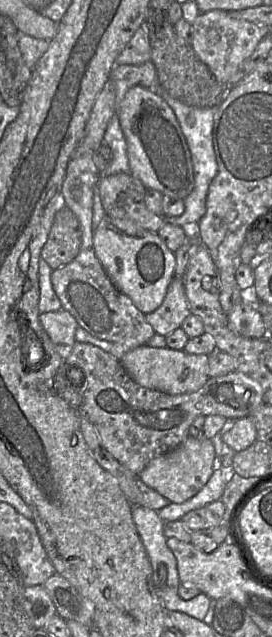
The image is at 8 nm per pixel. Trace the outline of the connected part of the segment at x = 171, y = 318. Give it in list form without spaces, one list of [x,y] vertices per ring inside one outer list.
[[[183,277],[172,279],[162,304],[153,312],[145,314],[146,321],[155,334],[166,337],[181,328],[183,321],[191,315]]]

